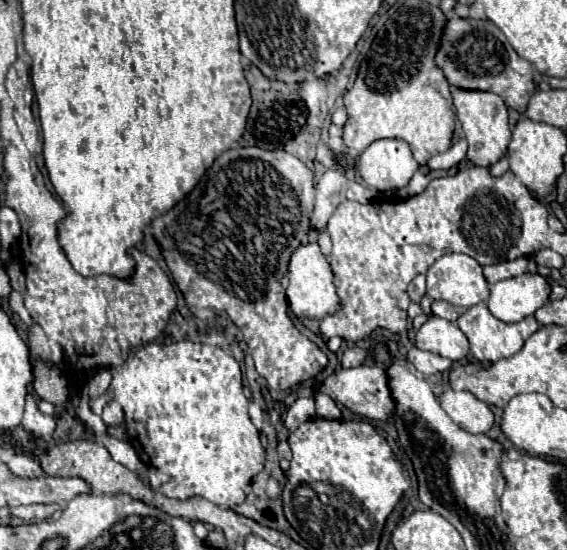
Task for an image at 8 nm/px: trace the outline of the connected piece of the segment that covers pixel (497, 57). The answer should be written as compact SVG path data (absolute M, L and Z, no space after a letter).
M448 18L446 26L442 30L442 40L438 44L438 52L436 52L436 66L444 72L446 80L450 86L458 88L458 90L482 90L482 92L494 92L498 94L506 106L514 108L516 112L524 114L530 96L536 92L536 84L534 84L534 72L532 72L532 64L528 64L524 58L520 58L516 54L516 50L510 46L510 42L506 40L506 36L500 32L500 28L496 24L492 24L490 20L474 20L474 18Z

